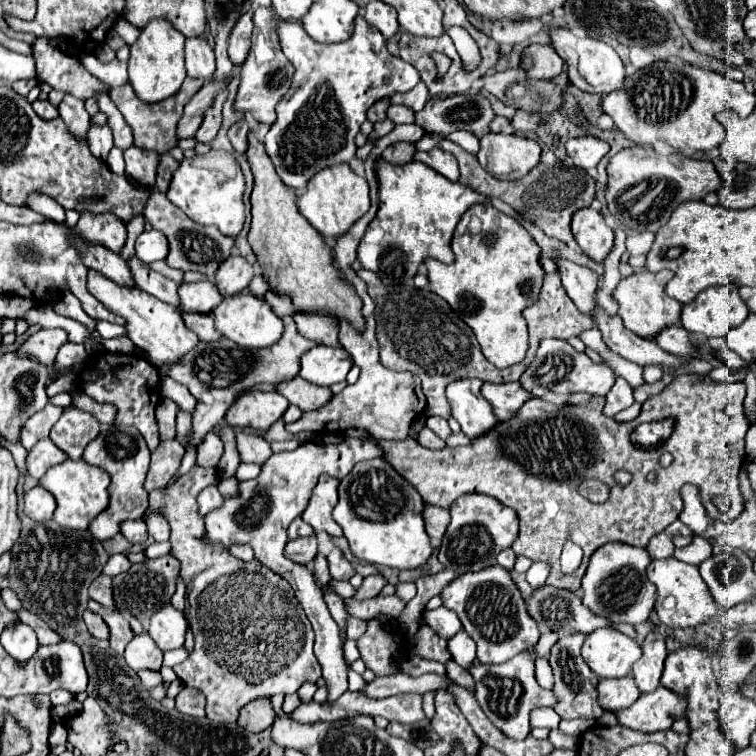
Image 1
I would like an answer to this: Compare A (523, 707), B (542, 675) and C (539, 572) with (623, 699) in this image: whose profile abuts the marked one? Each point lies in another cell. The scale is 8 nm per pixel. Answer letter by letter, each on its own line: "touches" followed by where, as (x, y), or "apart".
A: apart
B: apart
C: apart

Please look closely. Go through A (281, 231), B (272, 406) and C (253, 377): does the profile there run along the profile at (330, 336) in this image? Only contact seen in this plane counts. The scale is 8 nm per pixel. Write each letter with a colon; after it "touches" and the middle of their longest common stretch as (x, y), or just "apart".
A: touches (318, 313)
B: apart
C: touches (302, 333)

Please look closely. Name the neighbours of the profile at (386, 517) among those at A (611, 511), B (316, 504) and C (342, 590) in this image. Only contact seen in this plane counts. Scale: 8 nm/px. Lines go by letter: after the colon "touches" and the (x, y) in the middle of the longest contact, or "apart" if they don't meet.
A: touches (405, 479)
B: touches (335, 506)
C: apart

